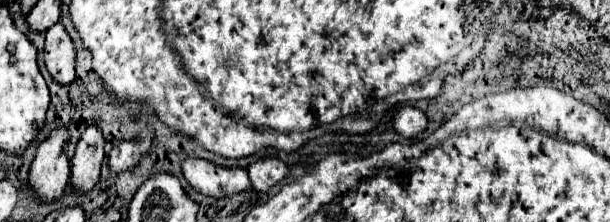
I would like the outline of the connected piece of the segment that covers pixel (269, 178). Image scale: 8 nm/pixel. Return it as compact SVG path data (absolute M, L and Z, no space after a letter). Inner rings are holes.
M268 156L264 160L258 160L248 166L248 176L258 192L268 192L278 180L282 180L288 174L288 166L278 160L276 156Z

